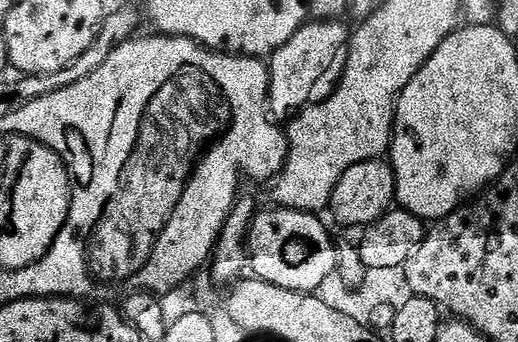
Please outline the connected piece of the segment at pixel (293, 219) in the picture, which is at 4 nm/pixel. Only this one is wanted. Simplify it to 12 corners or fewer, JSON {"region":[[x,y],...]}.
{"region":[[257,212],[246,248],[255,276],[315,294],[337,242],[315,213]]}

